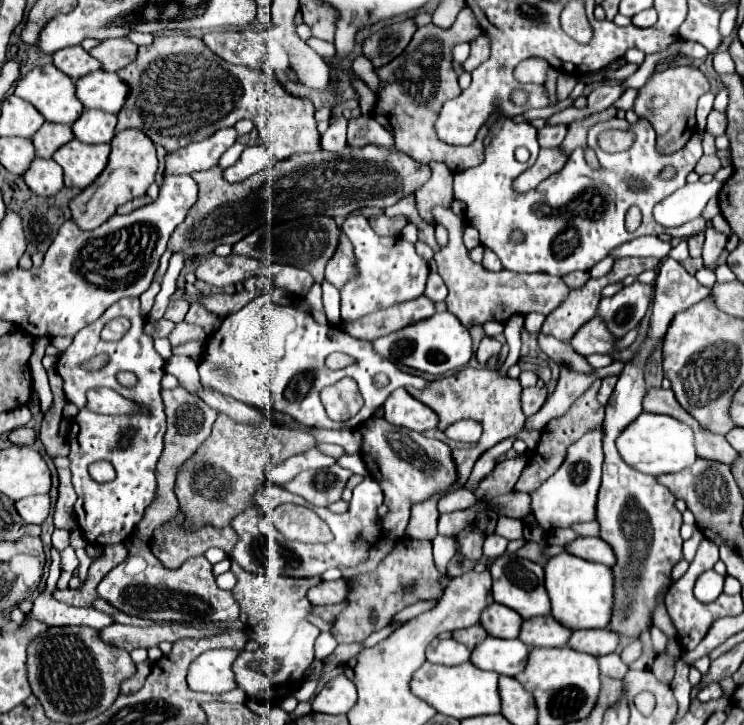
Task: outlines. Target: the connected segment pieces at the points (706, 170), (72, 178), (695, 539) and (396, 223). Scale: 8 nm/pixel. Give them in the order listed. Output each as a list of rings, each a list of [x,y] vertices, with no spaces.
[[[702,156],[694,168],[696,174],[716,174],[720,170],[720,158],[718,156]]]
[[[76,138],[64,144],[52,156],[64,170],[64,184],[68,188],[88,188],[106,168],[110,144],[82,144]]]
[[[696,530],[692,538],[684,541],[682,551],[683,557],[687,561],[692,561],[694,559],[698,548],[698,542],[700,542],[700,538],[702,538],[702,532],[700,532],[700,530]]]
[[[386,214],[372,216],[370,222],[372,222],[372,228],[376,230],[376,234],[380,234],[380,236],[400,236],[402,228],[408,224],[408,220],[404,216],[390,218]]]

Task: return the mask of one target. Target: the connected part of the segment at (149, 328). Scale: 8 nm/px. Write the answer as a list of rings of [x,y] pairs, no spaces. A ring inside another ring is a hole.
[[[160,318],[160,320],[154,320],[154,322],[146,324],[146,332],[154,338],[168,338],[174,328],[176,328],[176,324],[166,320],[166,318]]]

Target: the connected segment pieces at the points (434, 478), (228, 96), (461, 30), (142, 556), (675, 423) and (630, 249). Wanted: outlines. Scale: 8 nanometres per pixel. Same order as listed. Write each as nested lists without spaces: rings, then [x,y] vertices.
[[[372,416],[370,422],[363,423],[360,431],[364,438],[360,456],[366,462],[370,476],[380,482],[384,502],[390,508],[382,518],[384,534],[390,540],[400,540],[408,524],[410,506],[430,498],[432,494],[446,492],[456,482],[456,468],[450,456],[450,448],[438,438],[428,438],[408,428],[396,428],[378,416]]]
[[[156,36],[152,44],[138,48],[138,58],[122,68],[118,76],[128,84],[128,98],[124,110],[118,114],[116,130],[138,128],[168,152],[208,138],[214,130],[226,126],[234,126],[238,136],[243,136],[253,129],[254,122],[264,146],[246,148],[238,162],[224,170],[228,182],[242,182],[248,176],[274,166],[276,160],[286,160],[300,152],[322,150],[310,100],[286,94],[280,82],[262,70],[248,70],[224,62],[212,54],[200,38]]]
[[[462,8],[456,16],[456,22],[448,30],[440,30],[434,24],[418,28],[412,42],[404,50],[404,54],[394,58],[388,66],[382,66],[376,70],[382,80],[382,92],[378,96],[376,108],[390,112],[388,116],[392,118],[392,134],[396,138],[396,146],[398,150],[406,152],[410,158],[420,162],[428,162],[428,160],[446,162],[446,166],[452,172],[478,166],[484,160],[482,142],[488,132],[486,126],[478,130],[478,136],[470,146],[448,146],[440,142],[434,132],[434,120],[436,120],[436,114],[440,112],[440,106],[446,100],[456,98],[460,94],[458,76],[452,68],[452,46],[458,42],[472,42],[480,34],[482,30],[472,10]]]
[[[138,538],[126,542],[128,558],[110,570],[98,586],[98,596],[104,598],[114,608],[130,614],[148,618],[154,622],[180,622],[180,624],[200,624],[200,622],[234,622],[240,616],[240,604],[236,602],[232,590],[222,590],[216,584],[212,564],[204,556],[186,560],[180,568],[170,570],[150,552],[148,544]]]
[[[642,412],[636,418],[636,422],[632,422],[628,426],[628,430],[624,430],[620,434],[620,438],[616,440],[616,446],[628,466],[632,466],[638,472],[650,474],[650,476],[680,472],[680,470],[692,466],[698,458],[696,448],[694,448],[692,428],[672,416],[662,416],[662,414]]]
[[[640,236],[634,238],[618,248],[614,248],[608,256],[618,260],[622,256],[656,256],[656,258],[666,258],[670,252],[672,244],[670,242],[662,242],[658,236]]]

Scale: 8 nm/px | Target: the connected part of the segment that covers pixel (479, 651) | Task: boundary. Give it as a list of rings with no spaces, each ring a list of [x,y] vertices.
[[[488,636],[476,650],[470,662],[480,670],[492,670],[504,676],[516,676],[526,668],[530,648],[522,640],[502,640]]]

